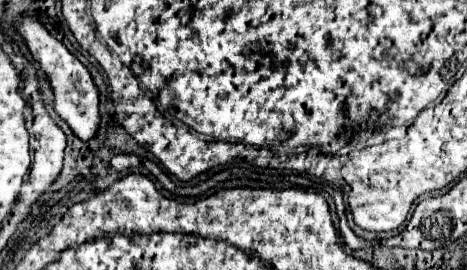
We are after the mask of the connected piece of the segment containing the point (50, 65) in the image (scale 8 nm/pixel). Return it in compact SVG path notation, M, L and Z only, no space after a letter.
M22 16L16 22L16 30L24 36L30 52L34 54L34 58L40 62L40 66L46 70L48 80L54 88L54 110L62 116L62 120L72 128L72 132L82 140L88 142L96 136L98 126L100 126L100 100L98 100L98 88L88 72L88 68L74 58L68 48L56 40L36 18L30 16Z

